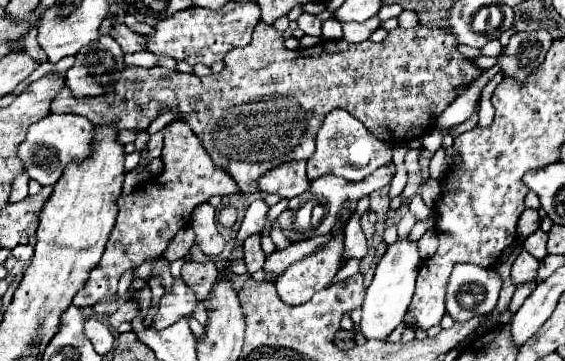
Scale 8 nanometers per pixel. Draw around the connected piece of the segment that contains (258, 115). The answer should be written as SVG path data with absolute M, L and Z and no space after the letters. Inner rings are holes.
M260 22L254 30L252 42L248 46L228 52L224 58L226 66L218 74L196 76L172 72L162 66L128 66L120 72L120 80L108 100L74 98L68 92L68 86L64 86L58 98L52 102L52 112L86 116L94 126L116 124L118 130L144 132L158 118L160 112L164 112L166 108L176 110L178 116L184 118L202 140L214 164L228 170L244 194L252 194L258 190L258 178L272 166L280 166L292 160L308 160L314 154L316 134L322 126L322 120L334 108L344 108L352 112L376 138L380 138L382 142L390 142L390 146L400 146L400 142L410 142L428 134L432 130L434 118L438 118L444 108L448 108L448 104L452 104L458 96L456 90L472 84L478 74L484 72L456 50L458 42L452 32L434 26L416 26L410 30L396 28L382 44L374 44L370 40L360 44L348 44L346 40L324 40L322 44L312 48L286 50L284 41L280 32ZM426 58L432 58L434 64L426 66Z

